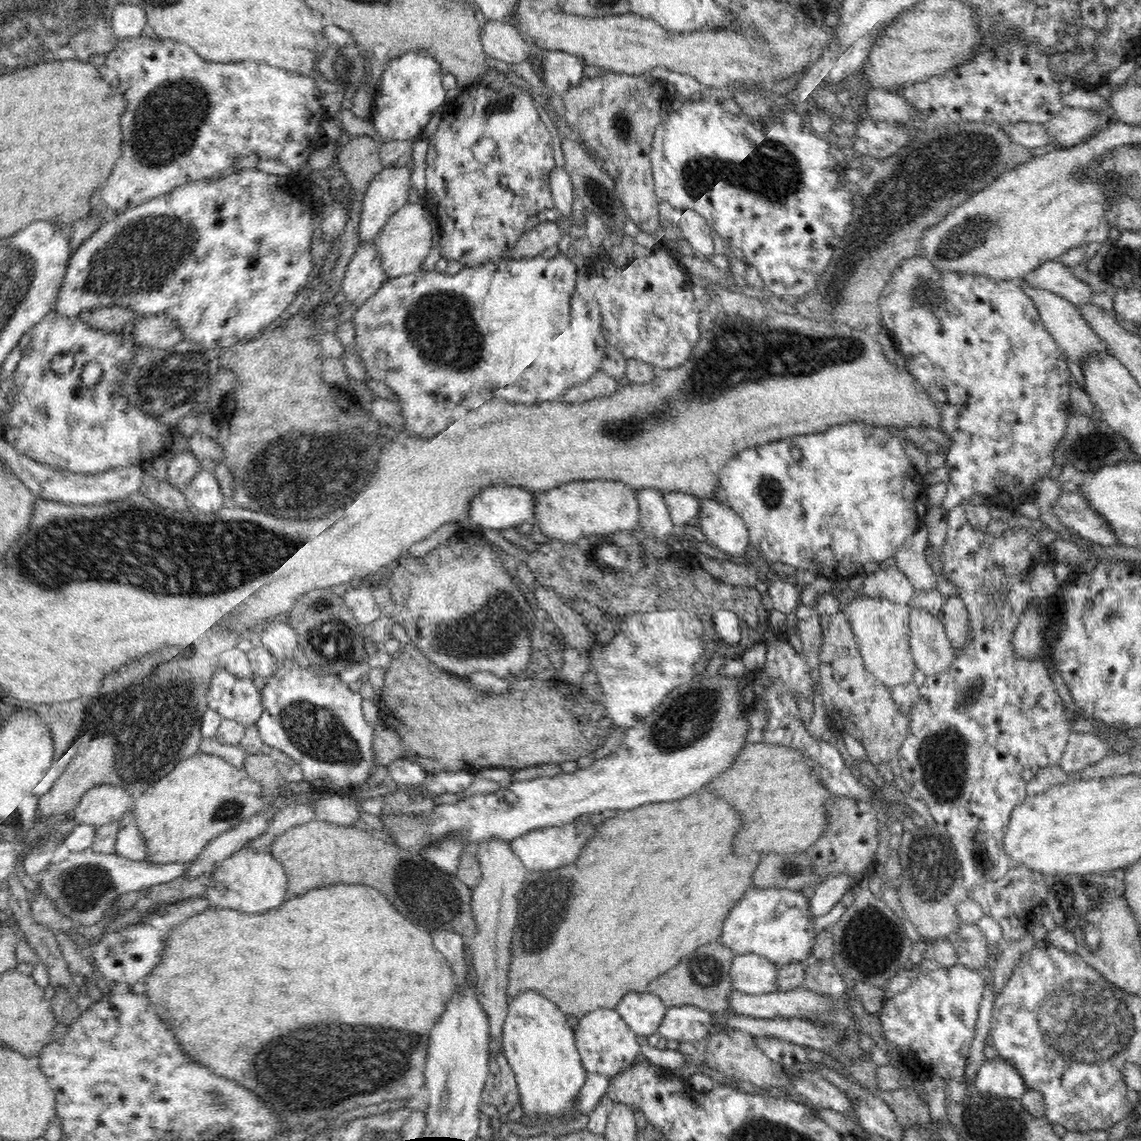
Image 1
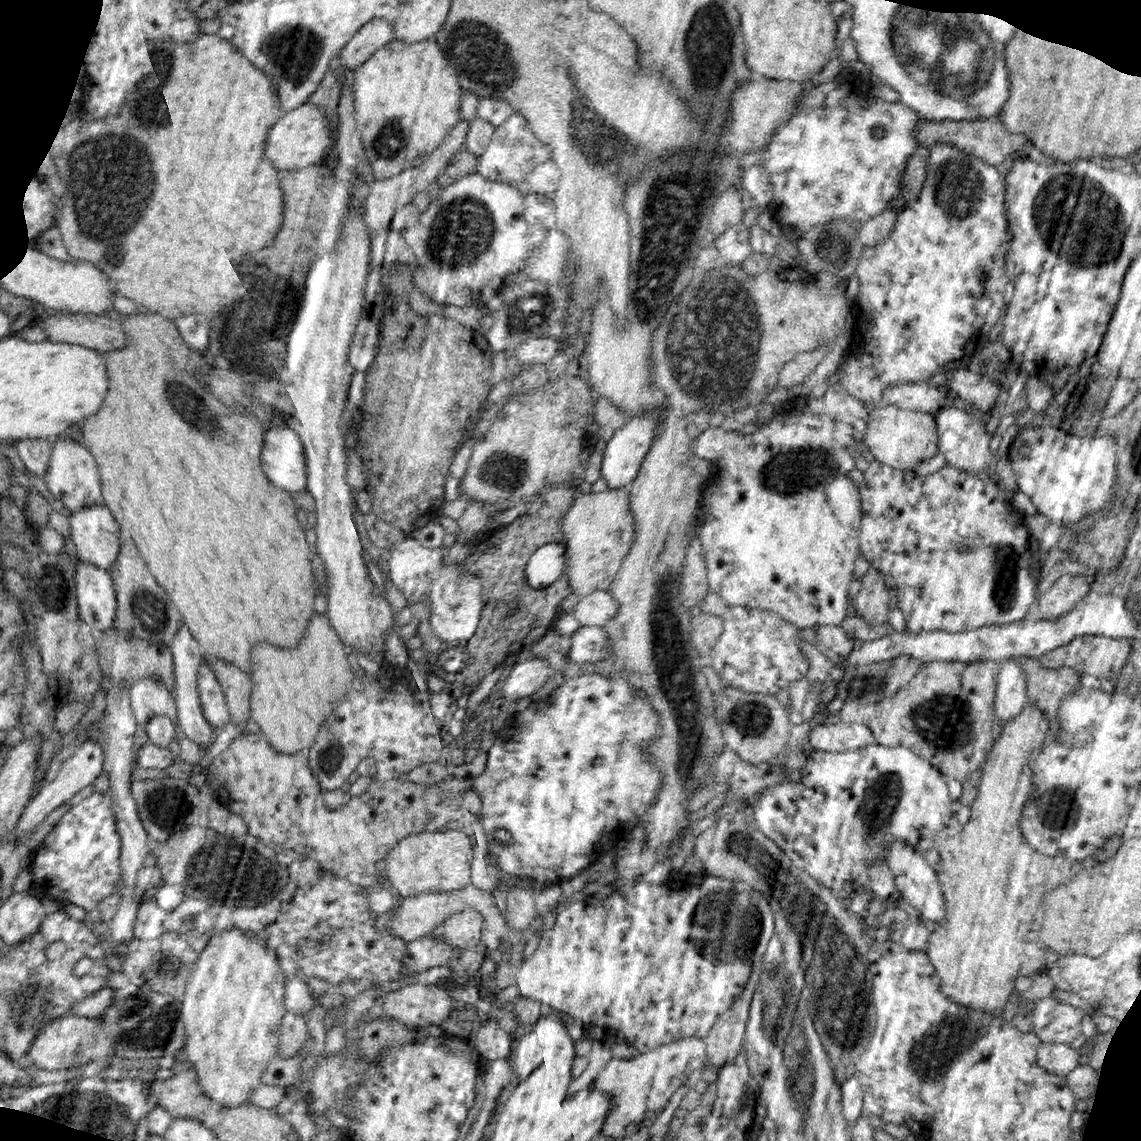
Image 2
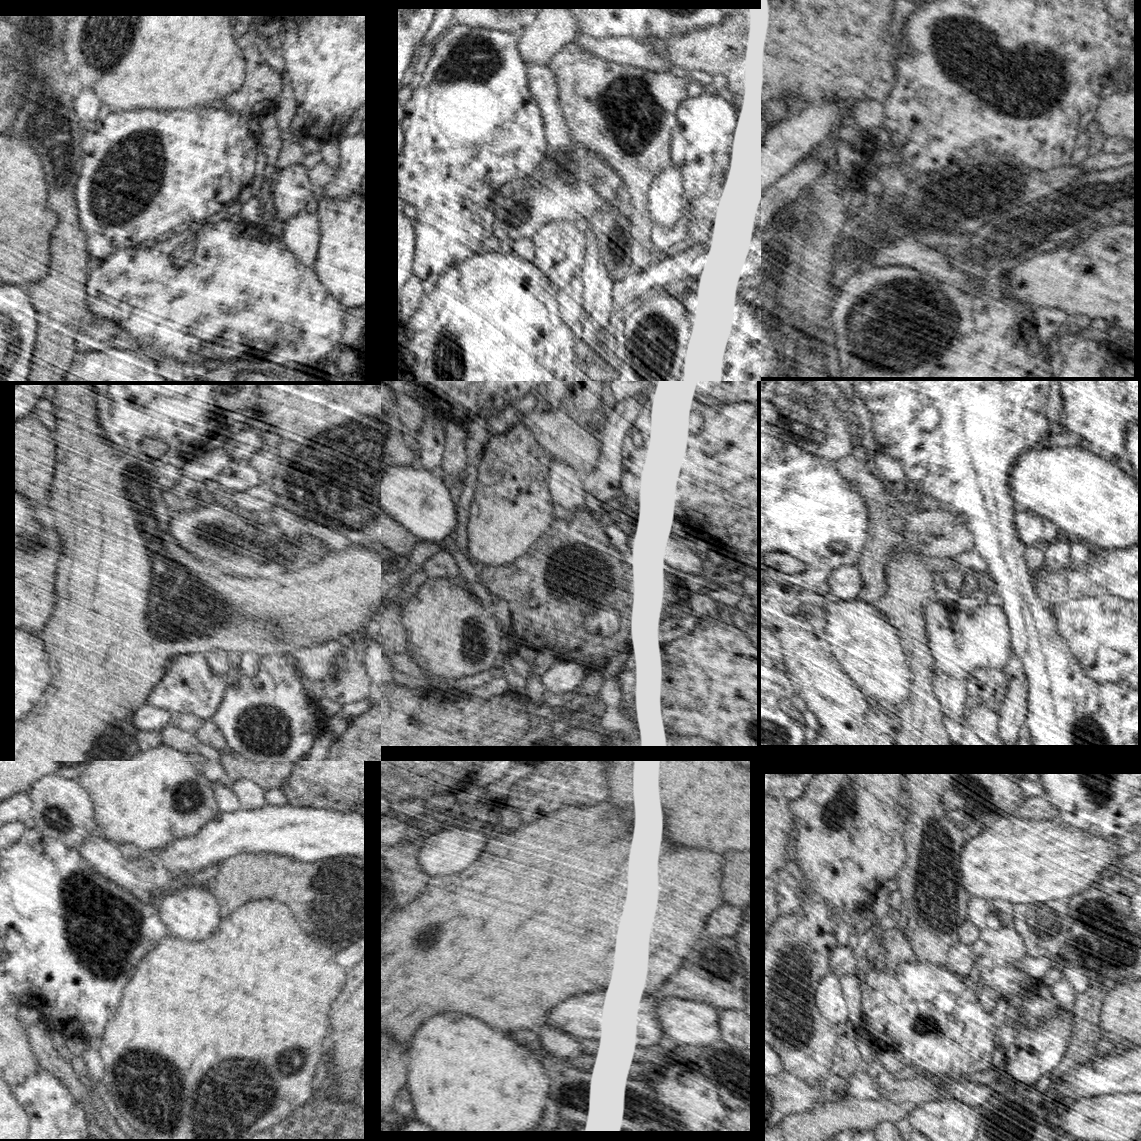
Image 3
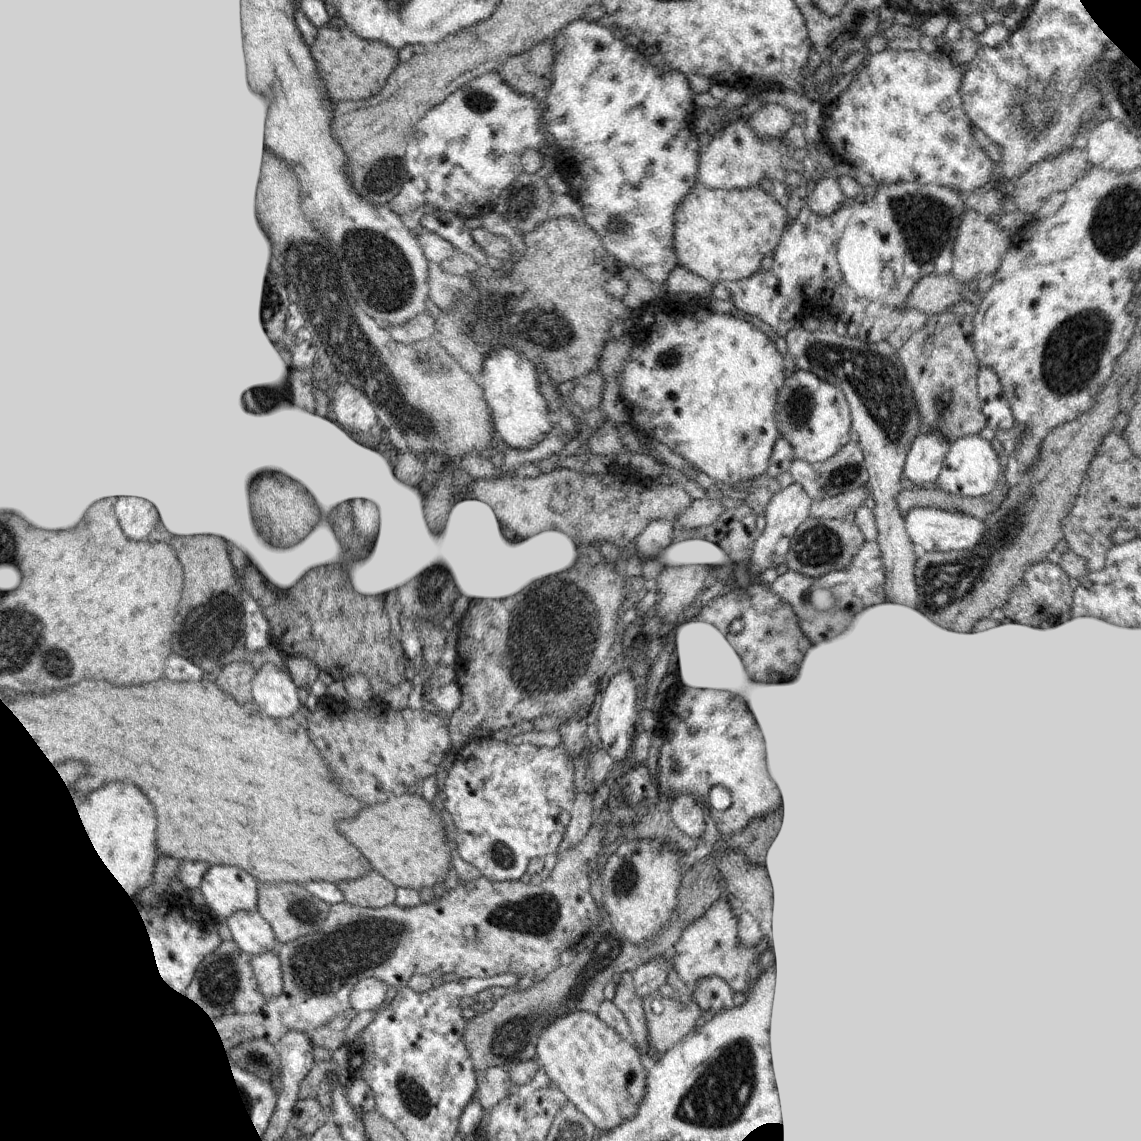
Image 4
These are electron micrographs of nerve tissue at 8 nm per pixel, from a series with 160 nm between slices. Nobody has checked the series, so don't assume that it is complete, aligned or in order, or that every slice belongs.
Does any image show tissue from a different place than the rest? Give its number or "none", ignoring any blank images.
none

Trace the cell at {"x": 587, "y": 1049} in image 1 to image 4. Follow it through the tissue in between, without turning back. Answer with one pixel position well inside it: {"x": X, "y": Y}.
{"x": 226, "y": 889}

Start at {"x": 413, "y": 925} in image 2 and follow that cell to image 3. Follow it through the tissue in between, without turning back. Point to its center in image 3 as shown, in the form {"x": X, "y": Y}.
{"x": 951, "y": 693}

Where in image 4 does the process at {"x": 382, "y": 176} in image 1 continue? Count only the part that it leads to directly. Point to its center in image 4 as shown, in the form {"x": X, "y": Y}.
{"x": 825, "y": 196}

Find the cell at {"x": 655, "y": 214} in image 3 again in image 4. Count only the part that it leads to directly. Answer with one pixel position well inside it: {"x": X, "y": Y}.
{"x": 924, "y": 463}

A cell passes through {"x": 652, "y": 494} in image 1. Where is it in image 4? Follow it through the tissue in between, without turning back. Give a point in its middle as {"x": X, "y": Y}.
{"x": 653, "y": 542}

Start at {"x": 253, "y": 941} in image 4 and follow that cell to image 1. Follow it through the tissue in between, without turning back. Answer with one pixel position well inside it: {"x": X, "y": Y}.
{"x": 643, "y": 1013}

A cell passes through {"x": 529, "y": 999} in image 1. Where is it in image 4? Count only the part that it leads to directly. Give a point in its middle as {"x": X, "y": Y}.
{"x": 110, "y": 851}

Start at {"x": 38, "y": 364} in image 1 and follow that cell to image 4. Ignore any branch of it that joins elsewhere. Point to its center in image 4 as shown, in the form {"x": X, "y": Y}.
{"x": 463, "y": 157}

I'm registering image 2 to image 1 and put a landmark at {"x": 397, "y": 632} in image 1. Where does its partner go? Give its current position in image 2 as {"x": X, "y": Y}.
{"x": 529, "y": 381}

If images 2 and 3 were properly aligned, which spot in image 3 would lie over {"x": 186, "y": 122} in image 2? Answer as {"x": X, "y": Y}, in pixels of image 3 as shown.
{"x": 188, "y": 1018}

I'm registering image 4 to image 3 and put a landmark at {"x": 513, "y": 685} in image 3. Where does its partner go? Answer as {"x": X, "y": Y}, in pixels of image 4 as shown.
{"x": 423, "y": 656}

